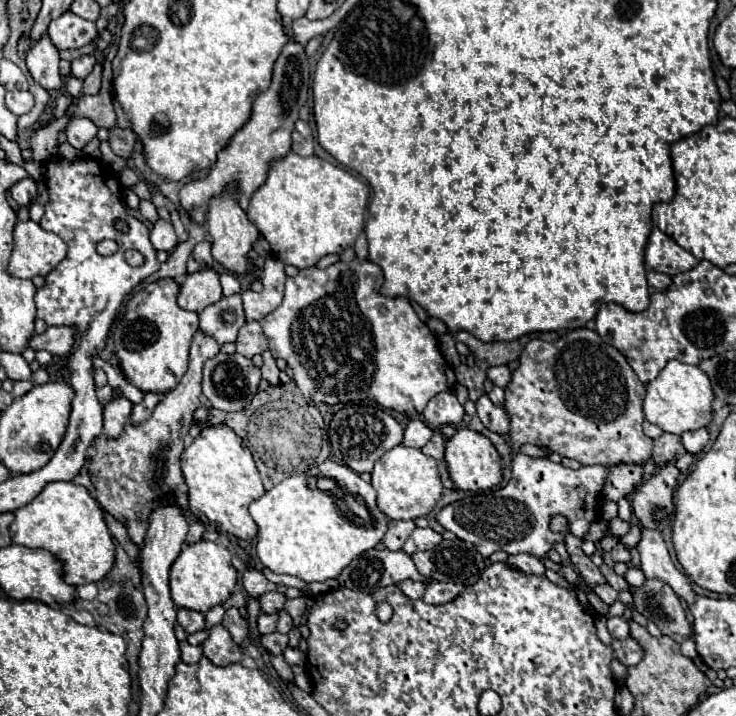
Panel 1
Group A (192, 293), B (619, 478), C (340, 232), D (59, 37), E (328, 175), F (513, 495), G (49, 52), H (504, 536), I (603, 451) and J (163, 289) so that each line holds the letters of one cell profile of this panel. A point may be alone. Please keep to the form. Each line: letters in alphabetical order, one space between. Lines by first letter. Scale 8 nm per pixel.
A
B
C E
D
F H
G
I
J

